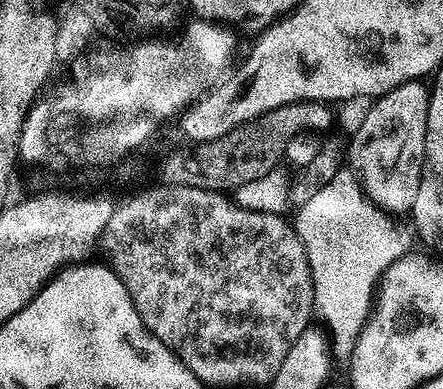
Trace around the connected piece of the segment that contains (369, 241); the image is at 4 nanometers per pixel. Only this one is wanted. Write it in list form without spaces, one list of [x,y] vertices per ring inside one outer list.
[[[350,169],[340,170],[322,196],[331,199],[323,207],[323,235],[305,239],[313,281],[314,314],[327,322],[331,351],[338,358],[340,355],[350,360],[372,314],[377,284],[388,269],[410,252],[407,250],[411,247],[413,231],[406,222],[398,223],[394,214],[375,203]]]

